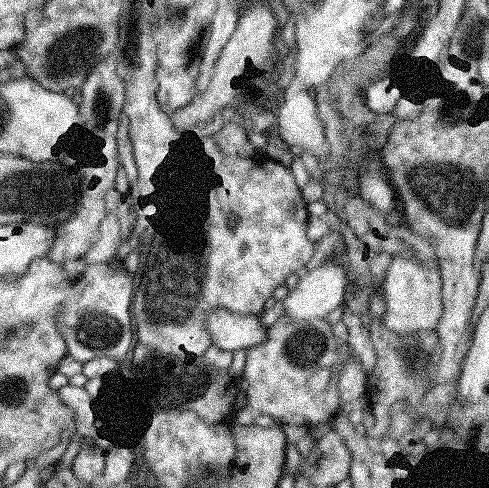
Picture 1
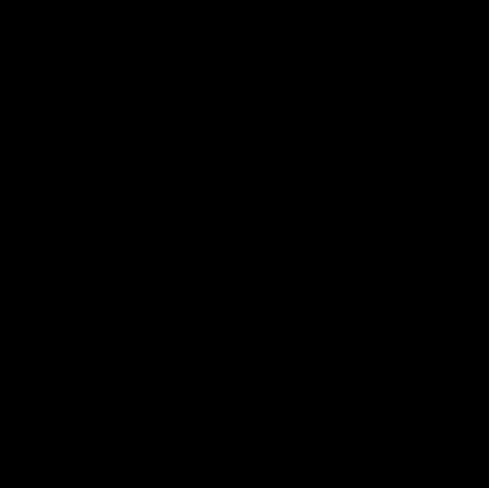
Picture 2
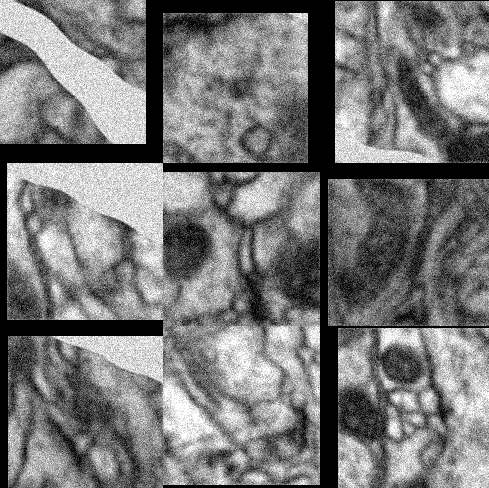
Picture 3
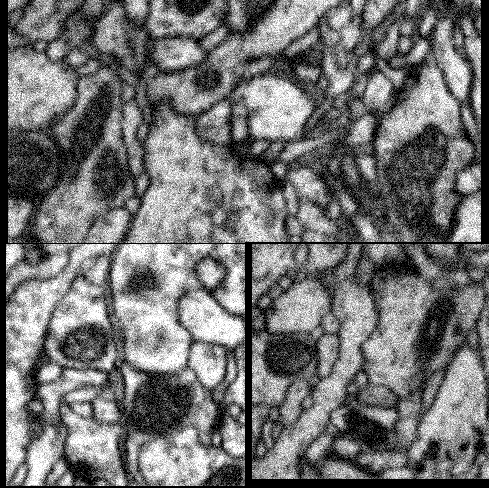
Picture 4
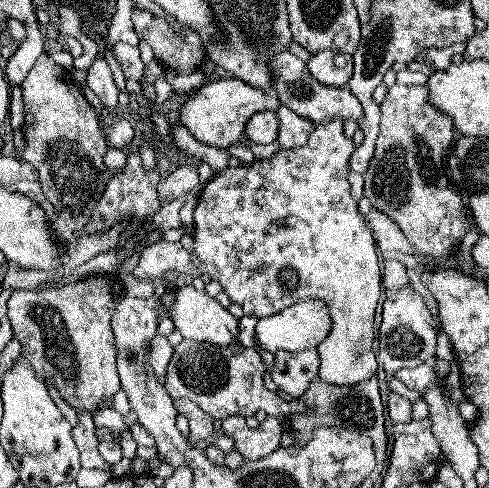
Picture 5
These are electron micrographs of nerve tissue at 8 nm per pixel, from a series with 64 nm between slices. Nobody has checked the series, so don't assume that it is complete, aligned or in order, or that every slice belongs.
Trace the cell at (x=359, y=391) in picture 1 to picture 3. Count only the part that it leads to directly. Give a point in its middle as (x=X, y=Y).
(x=314, y=372)

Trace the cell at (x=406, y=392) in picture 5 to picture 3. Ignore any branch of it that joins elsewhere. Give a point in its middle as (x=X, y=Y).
(x=417, y=420)

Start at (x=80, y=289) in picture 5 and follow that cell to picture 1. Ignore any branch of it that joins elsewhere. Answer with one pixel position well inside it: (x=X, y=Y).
(x=414, y=292)

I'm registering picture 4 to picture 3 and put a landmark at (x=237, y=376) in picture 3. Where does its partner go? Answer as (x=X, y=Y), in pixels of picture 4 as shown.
(x=403, y=346)

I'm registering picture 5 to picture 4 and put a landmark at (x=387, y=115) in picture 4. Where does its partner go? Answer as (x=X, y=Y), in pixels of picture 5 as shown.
(x=96, y=114)

